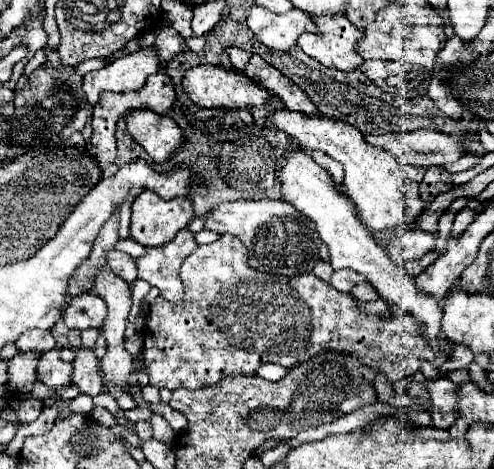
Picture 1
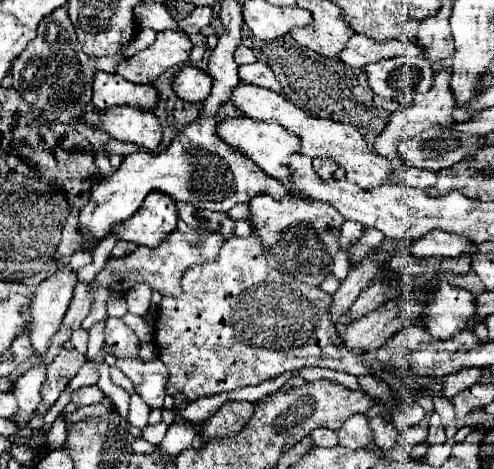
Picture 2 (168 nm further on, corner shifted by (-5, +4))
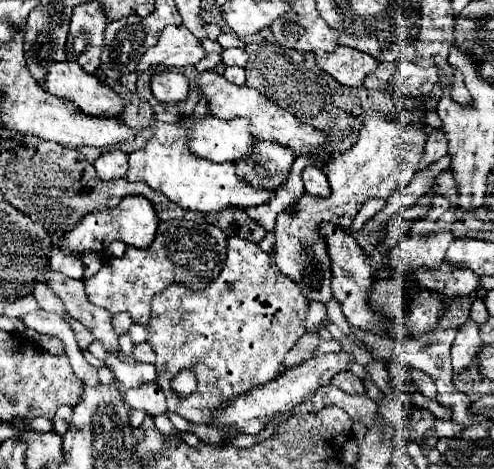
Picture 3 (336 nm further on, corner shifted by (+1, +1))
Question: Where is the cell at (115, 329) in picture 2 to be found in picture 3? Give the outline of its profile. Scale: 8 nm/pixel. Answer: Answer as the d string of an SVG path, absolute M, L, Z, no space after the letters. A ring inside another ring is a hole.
M114 353L106 355L104 365L114 373L114 379L124 387L124 389L134 389L136 385L144 383L156 383L158 375L154 365L146 363L136 363L132 357L116 357Z

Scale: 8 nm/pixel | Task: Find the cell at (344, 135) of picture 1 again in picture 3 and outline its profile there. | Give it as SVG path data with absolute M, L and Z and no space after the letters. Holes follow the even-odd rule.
M204 71L204 73L198 73L196 77L196 85L198 85L198 91L200 95L206 99L208 103L208 109L210 109L210 115L214 117L220 117L220 119L232 119L232 117L246 117L250 119L250 125L252 125L252 135L256 139L262 139L262 141L276 141L280 145L288 145L296 155L318 155L324 151L324 141L326 137L310 127L310 125L304 125L302 121L298 121L290 111L278 107L276 103L268 101L266 95L258 93L256 89L250 89L250 87L238 87L238 85L232 85L228 83L220 73L216 71Z

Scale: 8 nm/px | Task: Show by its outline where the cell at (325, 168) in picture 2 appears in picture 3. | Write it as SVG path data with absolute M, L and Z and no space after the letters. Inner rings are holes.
M306 167L302 173L302 181L306 187L306 193L312 197L330 197L330 183L324 171L316 167Z

